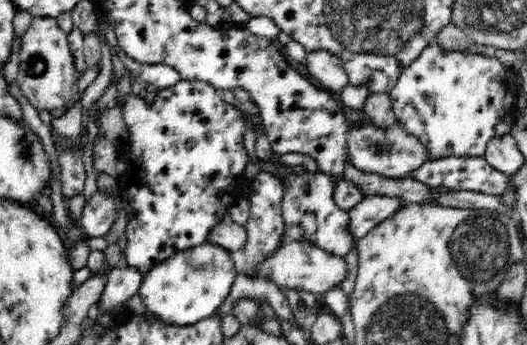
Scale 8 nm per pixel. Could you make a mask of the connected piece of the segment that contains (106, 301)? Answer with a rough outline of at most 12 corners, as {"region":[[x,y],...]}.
{"region":[[129,266],[113,268],[97,303],[100,313],[127,307],[143,276]]}

